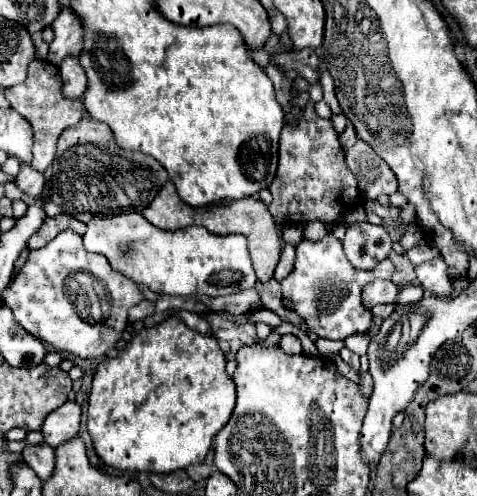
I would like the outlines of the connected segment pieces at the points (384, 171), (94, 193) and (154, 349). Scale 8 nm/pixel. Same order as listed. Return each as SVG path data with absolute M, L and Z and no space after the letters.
M357 140L357 144L345 152L345 160L351 172L357 176L359 192L365 198L375 200L379 194L391 196L397 192L395 174L389 170L385 160L377 156L363 140Z
M83 118L59 136L57 156L45 174L51 180L51 202L81 222L89 222L95 216L141 212L169 178L155 158L121 150L113 140L111 128L93 118Z
M167 318L131 336L115 358L103 358L95 370L89 394L87 430L99 458L113 468L129 472L167 474L191 464L201 464L213 436L227 424L235 408L235 384L225 372L225 354L213 334L191 330L179 318Z

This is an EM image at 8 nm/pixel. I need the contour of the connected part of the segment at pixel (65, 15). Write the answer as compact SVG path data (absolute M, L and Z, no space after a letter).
M63 8L51 28L55 32L55 40L49 44L47 60L59 66L67 56L79 56L83 50L83 26L79 18L71 10Z

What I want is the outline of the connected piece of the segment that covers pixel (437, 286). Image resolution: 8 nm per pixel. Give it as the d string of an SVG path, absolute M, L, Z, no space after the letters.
M437 258L437 260L431 260L431 262L419 264L419 266L415 266L415 272L417 272L419 284L425 290L433 292L435 296L445 298L445 296L453 294L455 286L453 286L453 280L447 274L447 266L445 266L443 258Z

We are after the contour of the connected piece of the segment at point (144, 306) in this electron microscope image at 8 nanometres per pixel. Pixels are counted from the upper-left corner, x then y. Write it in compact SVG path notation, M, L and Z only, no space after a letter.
M141 300L135 308L131 308L129 320L131 320L131 322L133 322L133 320L141 320L141 318L145 318L145 316L149 316L149 314L153 314L153 302Z

